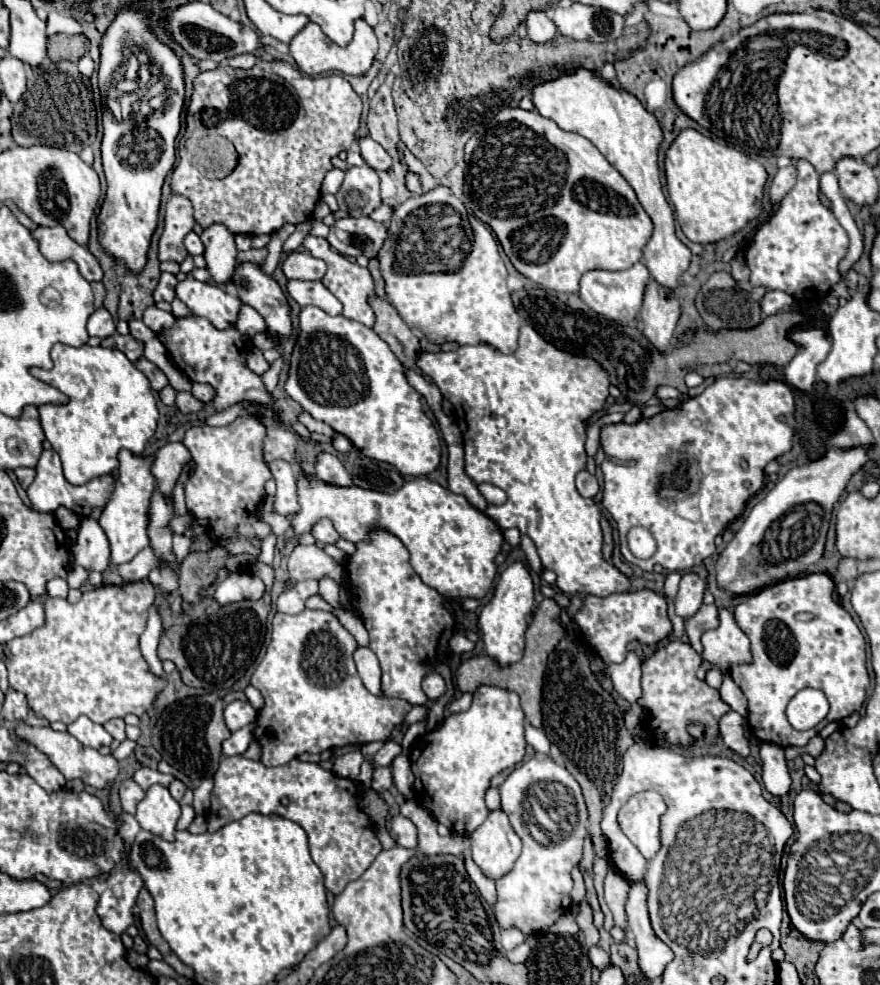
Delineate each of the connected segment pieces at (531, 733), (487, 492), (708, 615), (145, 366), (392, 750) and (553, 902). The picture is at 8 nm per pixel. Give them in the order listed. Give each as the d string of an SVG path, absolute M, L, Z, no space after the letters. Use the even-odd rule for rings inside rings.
M525 725L525 739L527 743L543 755L549 755L549 745L547 745L547 737L541 729L533 729L533 725Z
M479 483L477 489L479 489L479 493L481 493L489 503L493 503L493 505L501 505L501 503L505 503L505 499L507 499L505 491L499 489L499 487L495 487L495 485L491 485L491 483Z
M703 605L687 623L685 623L685 629L687 629L687 635L689 635L689 641L693 645L693 649L697 653L701 653L701 635L709 629L715 629L719 625L719 607L717 605Z
M141 357L141 361L137 361L135 367L137 367L141 373L145 373L145 377L151 381L153 391L161 391L165 385L169 385L165 373L163 373L157 365L153 365L151 361L147 361L145 357Z
M389 741L383 745L381 751L377 751L377 755L373 757L373 765L375 767L389 767L391 761L401 753L401 745L397 745L395 741Z
M535 755L521 767L515 767L515 771L499 785L499 795L501 795L501 809L507 813L513 831L523 841L523 851L513 871L501 877L501 881L497 881L499 901L493 909L501 927L517 925L527 935L527 943L535 945L537 935L531 933L545 933L571 907L571 897L569 897L573 887L571 869L581 861L583 839L587 835L585 829L587 807L581 795L581 787L571 777L571 773L565 767L557 765L551 757L541 757L541 755ZM523 795L525 801L537 799L541 807L547 811L547 815L559 825L559 833L561 833L559 841L549 841L547 845L539 845L531 837L527 825L521 819Z

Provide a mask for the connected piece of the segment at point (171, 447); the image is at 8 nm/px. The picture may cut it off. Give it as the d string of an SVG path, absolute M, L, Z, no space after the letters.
M167 443L161 449L157 449L151 473L157 481L159 493L163 493L165 499L171 499L177 479L189 461L189 449L185 449L183 443Z

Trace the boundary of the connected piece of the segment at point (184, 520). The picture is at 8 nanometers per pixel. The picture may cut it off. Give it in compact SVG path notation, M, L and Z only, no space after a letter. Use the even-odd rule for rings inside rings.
M185 515L185 517L173 517L173 519L169 521L169 529L173 531L173 535L179 535L179 533L185 531L185 527L187 527L191 521L193 521L191 515Z

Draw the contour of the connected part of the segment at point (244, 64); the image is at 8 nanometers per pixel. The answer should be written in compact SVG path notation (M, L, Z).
M241 55L241 57L231 57L227 63L231 67L235 67L235 69L251 69L257 63L257 57L253 57L253 55Z

